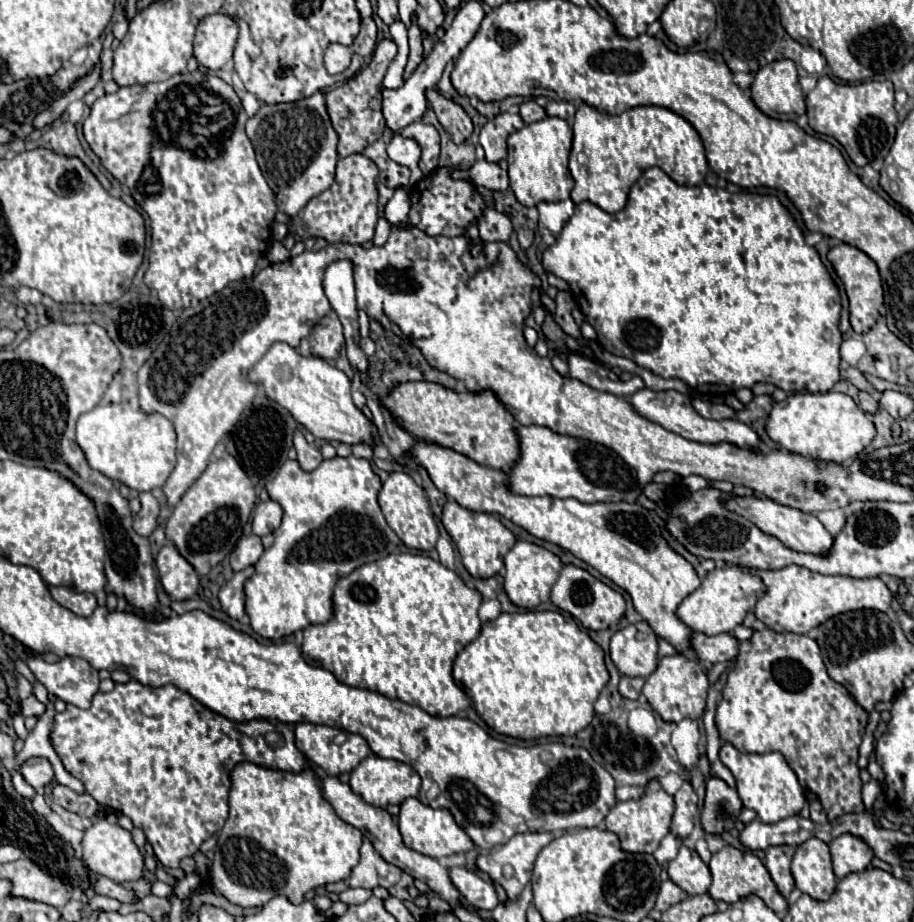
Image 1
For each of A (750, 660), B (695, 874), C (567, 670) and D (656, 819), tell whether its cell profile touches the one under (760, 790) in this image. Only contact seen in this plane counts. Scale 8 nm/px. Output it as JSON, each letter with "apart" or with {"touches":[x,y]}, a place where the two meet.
{"A":{"touches":[770,752]},"B":"apart","C":"apart","D":"apart"}

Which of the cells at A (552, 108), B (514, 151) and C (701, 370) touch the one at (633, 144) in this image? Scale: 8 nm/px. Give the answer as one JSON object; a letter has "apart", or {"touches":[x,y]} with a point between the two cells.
{"A":{"touches":[574,115]},"B":{"touches":[568,161]},"C":{"touches":[631,187]}}

